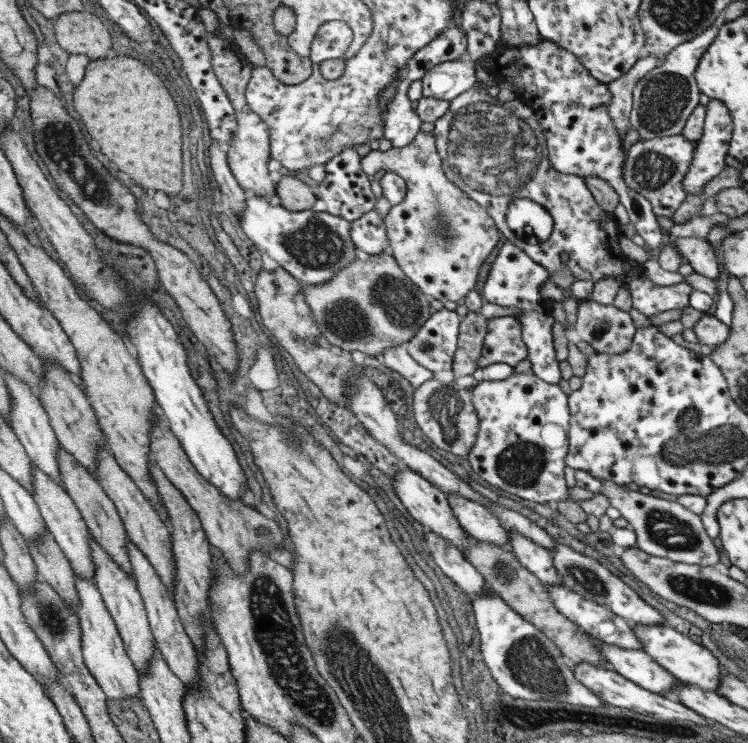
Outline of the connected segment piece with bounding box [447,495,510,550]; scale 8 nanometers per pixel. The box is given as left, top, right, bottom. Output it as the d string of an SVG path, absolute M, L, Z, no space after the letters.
M448 495L447 498L466 534L480 542L509 549L510 534L500 526L490 509L460 495Z

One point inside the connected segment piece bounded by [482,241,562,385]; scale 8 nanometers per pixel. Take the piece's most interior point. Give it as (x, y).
(514, 280)

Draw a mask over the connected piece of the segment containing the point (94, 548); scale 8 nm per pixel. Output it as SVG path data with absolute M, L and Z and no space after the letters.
M90 537L90 549L94 567L96 567L94 582L102 595L108 612L116 623L117 630L123 640L126 655L132 660L139 674L145 673L147 663L150 662L150 658L152 658L152 654L156 650L156 644L149 627L143 598L137 589L136 582L126 572L120 570L119 564L114 562L114 559L106 550L102 549L102 546L98 546L98 542L92 537Z

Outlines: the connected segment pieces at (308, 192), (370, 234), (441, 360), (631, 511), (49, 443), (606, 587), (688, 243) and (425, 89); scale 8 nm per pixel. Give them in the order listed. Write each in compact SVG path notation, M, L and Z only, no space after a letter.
M283 176L275 190L281 200L280 204L288 211L308 210L317 199L309 185L290 176Z
M376 209L353 220L350 234L355 248L360 248L369 255L389 251L385 219L378 214Z
M443 308L433 311L422 328L404 346L424 368L432 372L450 370L457 349L461 320L452 310Z
M608 481L601 483L601 493L608 498L610 505L618 510L621 517L627 520L628 527L636 534L637 547L646 554L697 566L714 567L718 564L718 548L706 533L701 516L690 512L682 504L632 491L627 485Z
M6 372L3 373L3 377L11 396L9 412L11 429L17 434L32 464L36 465L48 476L51 476L63 488L57 461L60 444L57 441L52 425L49 423L46 409L41 405L39 397L31 391L31 388L20 377L15 377L15 374Z
M556 543L556 548L553 548L551 553L553 565L567 589L577 592L580 596L596 604L608 607L614 614L625 618L632 625L667 624L664 618L660 616L660 612L648 605L634 589L630 588L618 576L614 576L597 559L588 557L581 552L576 552L576 549L560 543Z
M698 237L673 238L674 246L683 256L684 262L691 264L698 273L708 278L719 278L719 265L714 255L714 248L707 239Z
M469 58L434 66L421 78L422 98L453 101L477 82L476 65Z

